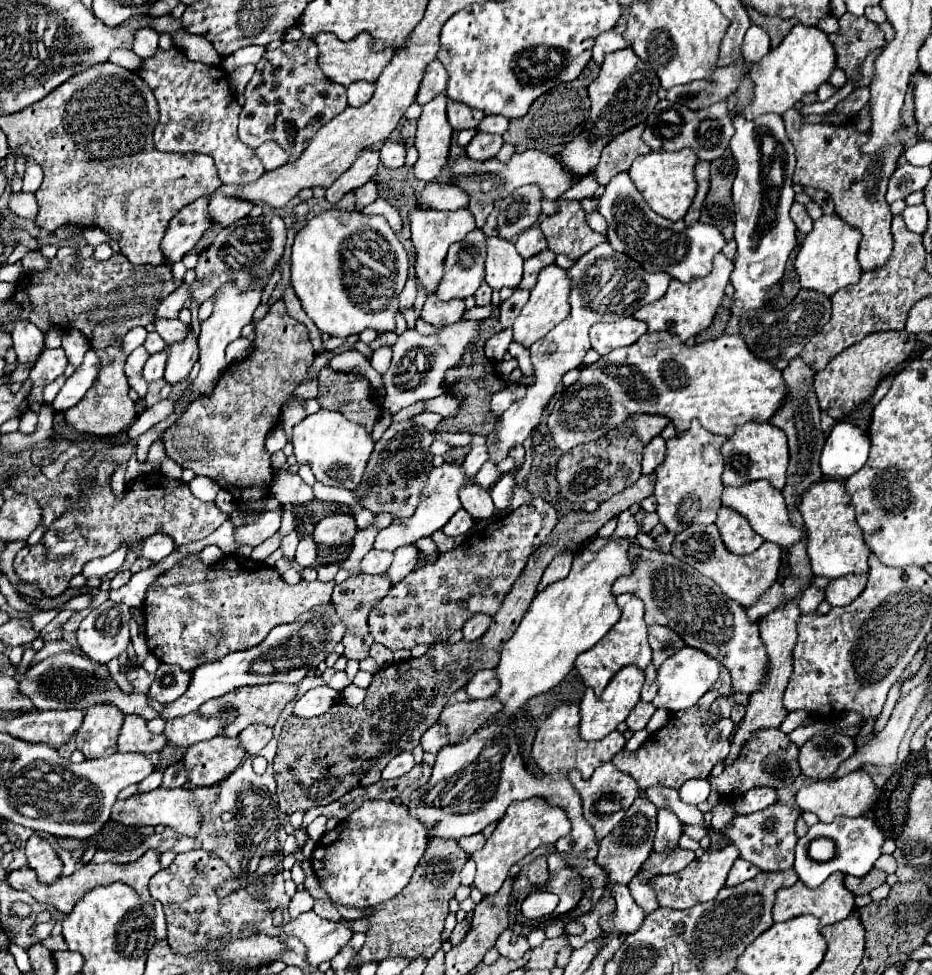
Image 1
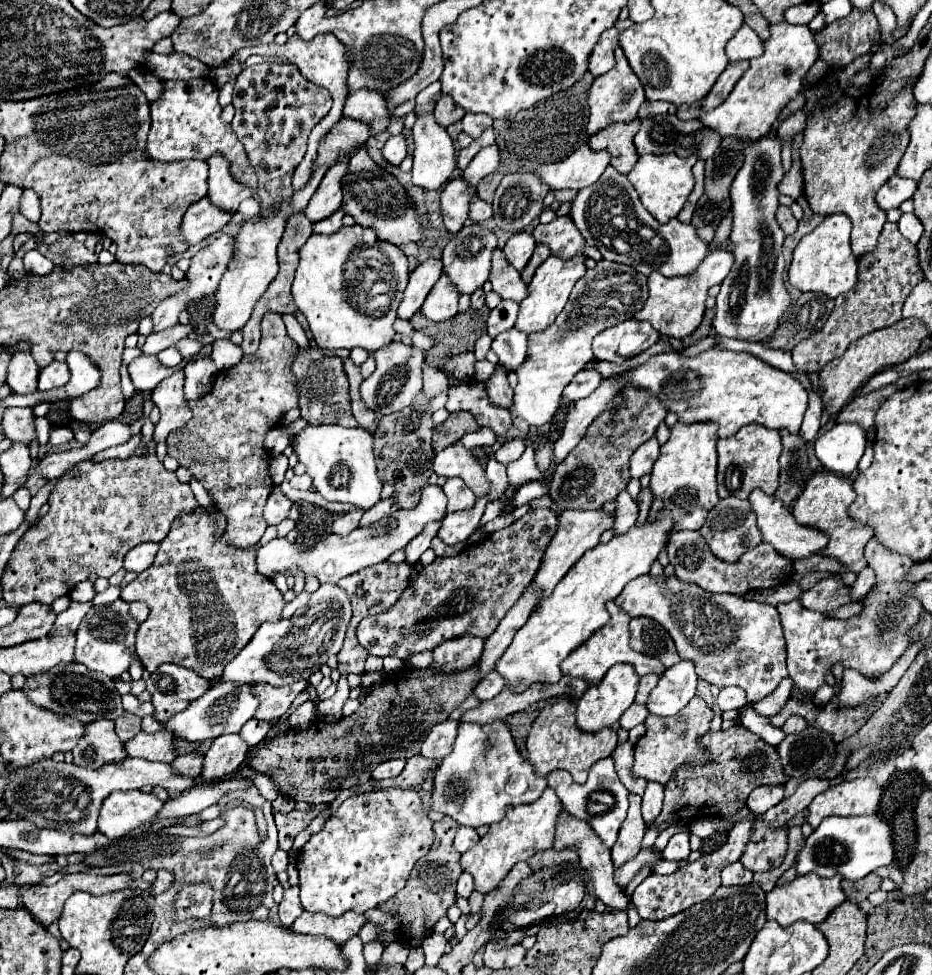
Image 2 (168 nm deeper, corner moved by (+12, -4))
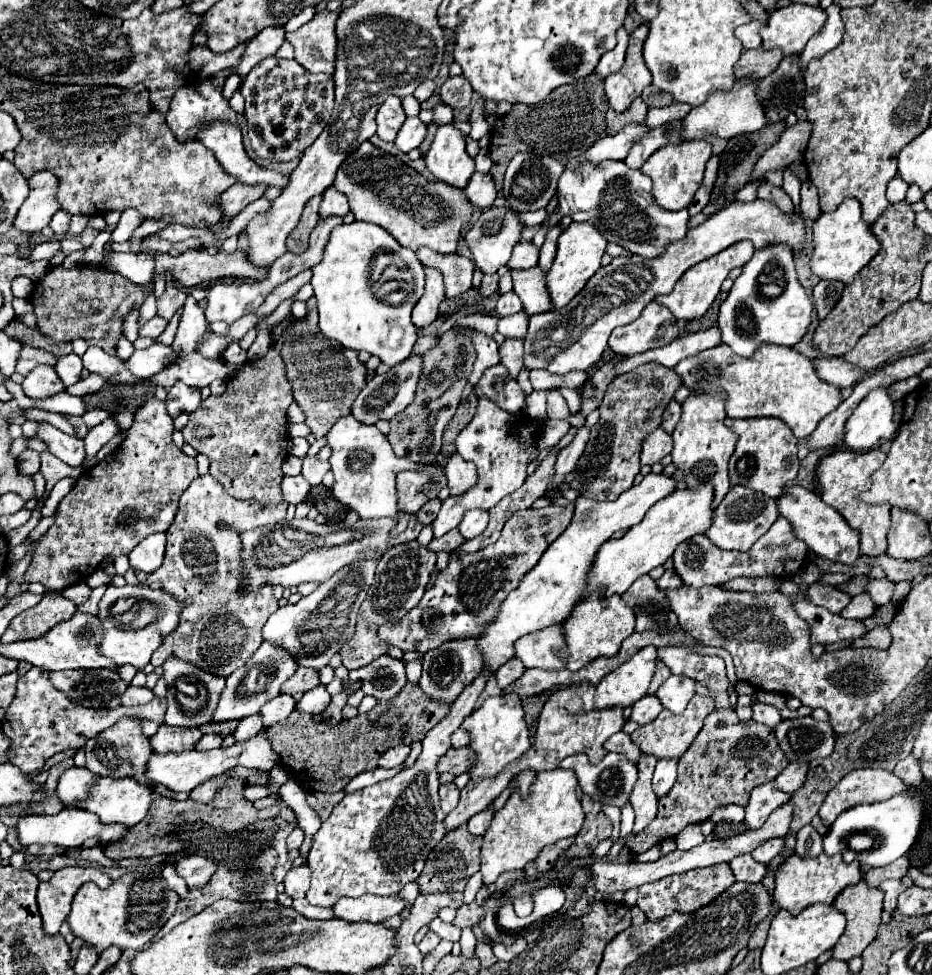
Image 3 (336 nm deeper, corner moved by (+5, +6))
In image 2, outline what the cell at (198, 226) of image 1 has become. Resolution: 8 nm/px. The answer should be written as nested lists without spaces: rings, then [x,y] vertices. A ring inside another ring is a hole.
[[[201,198],[199,202],[195,202],[193,206],[187,208],[179,234],[183,236],[183,240],[191,246],[191,244],[199,244],[203,238],[219,232],[227,222],[231,220],[231,216],[219,208],[215,208],[209,198]]]

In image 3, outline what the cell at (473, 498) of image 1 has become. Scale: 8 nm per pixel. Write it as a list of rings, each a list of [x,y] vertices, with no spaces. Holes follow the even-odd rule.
[[[454,452],[448,458],[448,464],[444,466],[446,476],[448,476],[448,488],[450,494],[460,496],[462,492],[466,492],[470,486],[476,484],[476,466],[468,460],[464,460],[458,452]]]

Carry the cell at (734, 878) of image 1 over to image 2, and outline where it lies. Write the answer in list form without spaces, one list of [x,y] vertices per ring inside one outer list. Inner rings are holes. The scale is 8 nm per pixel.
[[[741,862],[729,864],[721,872],[721,882],[723,886],[737,886],[737,884],[749,884],[753,880],[753,872],[743,868]]]

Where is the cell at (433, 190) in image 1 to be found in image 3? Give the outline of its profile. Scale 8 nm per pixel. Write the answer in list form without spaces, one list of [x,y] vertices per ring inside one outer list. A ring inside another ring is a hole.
[[[476,172],[470,180],[470,184],[464,188],[466,196],[470,202],[478,208],[490,208],[492,202],[496,200],[496,186],[490,174],[480,174]]]

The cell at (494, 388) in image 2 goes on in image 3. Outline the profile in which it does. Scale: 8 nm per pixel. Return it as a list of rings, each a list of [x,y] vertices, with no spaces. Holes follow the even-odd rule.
[[[506,338],[500,346],[500,358],[502,364],[508,368],[510,376],[518,376],[518,372],[524,366],[524,340],[520,338]]]

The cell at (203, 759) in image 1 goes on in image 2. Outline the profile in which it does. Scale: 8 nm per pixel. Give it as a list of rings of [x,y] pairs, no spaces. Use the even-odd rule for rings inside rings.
[[[239,734],[219,736],[213,740],[211,748],[203,756],[201,780],[221,780],[233,774],[245,760],[249,746],[239,738]]]

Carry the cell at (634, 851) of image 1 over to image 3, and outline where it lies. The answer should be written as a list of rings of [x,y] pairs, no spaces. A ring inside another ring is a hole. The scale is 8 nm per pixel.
[[[640,754],[638,758],[638,780],[630,796],[630,802],[636,812],[636,824],[634,824],[636,834],[642,832],[656,818],[658,812],[658,796],[652,790],[652,772],[656,762],[658,758],[654,758],[652,754]]]

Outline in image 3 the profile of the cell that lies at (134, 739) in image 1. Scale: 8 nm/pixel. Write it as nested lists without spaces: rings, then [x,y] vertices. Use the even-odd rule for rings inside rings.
[[[162,724],[160,730],[150,738],[154,752],[158,754],[180,754],[196,748],[202,732],[198,728],[174,728]]]

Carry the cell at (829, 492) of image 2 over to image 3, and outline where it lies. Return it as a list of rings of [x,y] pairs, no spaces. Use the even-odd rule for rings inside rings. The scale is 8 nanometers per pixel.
[[[872,448],[870,452],[854,452],[854,450],[836,450],[822,458],[822,462],[816,468],[816,478],[822,488],[820,496],[822,500],[838,510],[844,520],[860,532],[860,552],[866,556],[878,556],[884,554],[888,548],[888,528],[890,528],[890,504],[866,504],[860,500],[860,494],[872,488],[872,474],[882,466],[886,460],[886,454],[878,448]]]

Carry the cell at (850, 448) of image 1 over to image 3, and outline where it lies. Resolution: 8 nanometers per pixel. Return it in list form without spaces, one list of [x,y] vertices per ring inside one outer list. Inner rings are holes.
[[[874,388],[848,418],[844,446],[866,452],[882,438],[894,440],[898,436],[898,424],[892,422],[892,414],[894,402],[890,398],[890,388]]]

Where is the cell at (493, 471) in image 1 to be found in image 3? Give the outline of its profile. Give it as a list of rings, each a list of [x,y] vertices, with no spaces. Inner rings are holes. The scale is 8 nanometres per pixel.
[[[470,510],[466,512],[466,518],[462,518],[462,524],[458,526],[460,534],[470,540],[476,538],[478,534],[482,534],[488,526],[488,512],[486,510]]]

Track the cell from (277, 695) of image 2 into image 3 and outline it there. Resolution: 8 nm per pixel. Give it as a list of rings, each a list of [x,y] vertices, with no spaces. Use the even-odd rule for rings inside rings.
[[[300,666],[298,672],[282,686],[282,692],[284,694],[296,694],[296,692],[308,692],[312,688],[316,688],[320,682],[318,682],[318,676],[316,676],[316,670],[312,668],[304,668]]]

